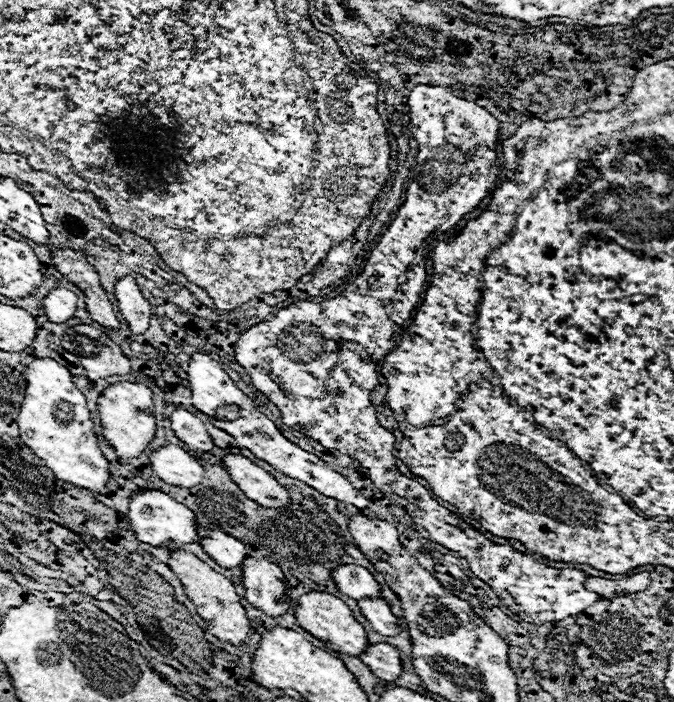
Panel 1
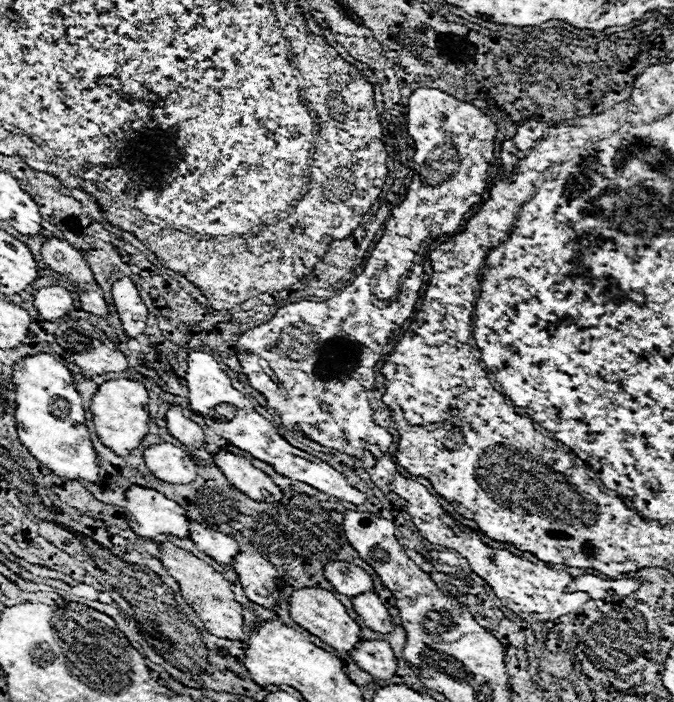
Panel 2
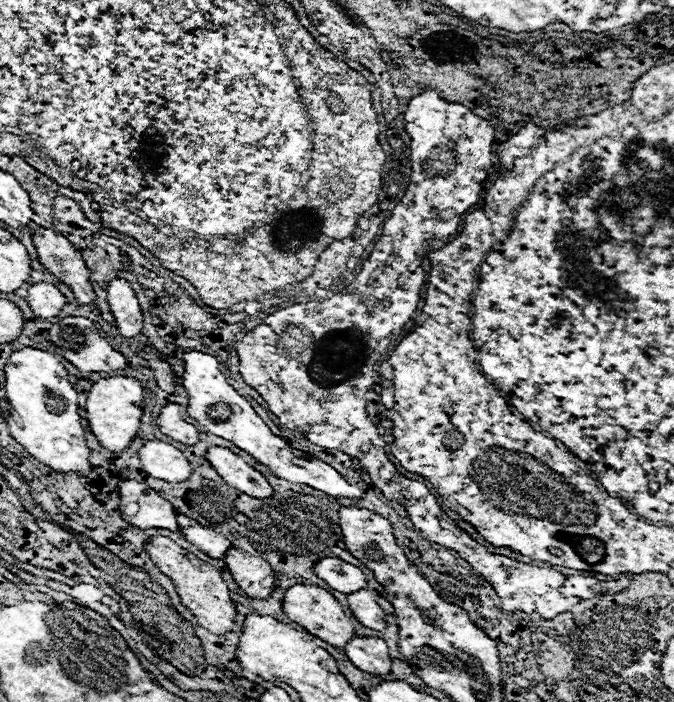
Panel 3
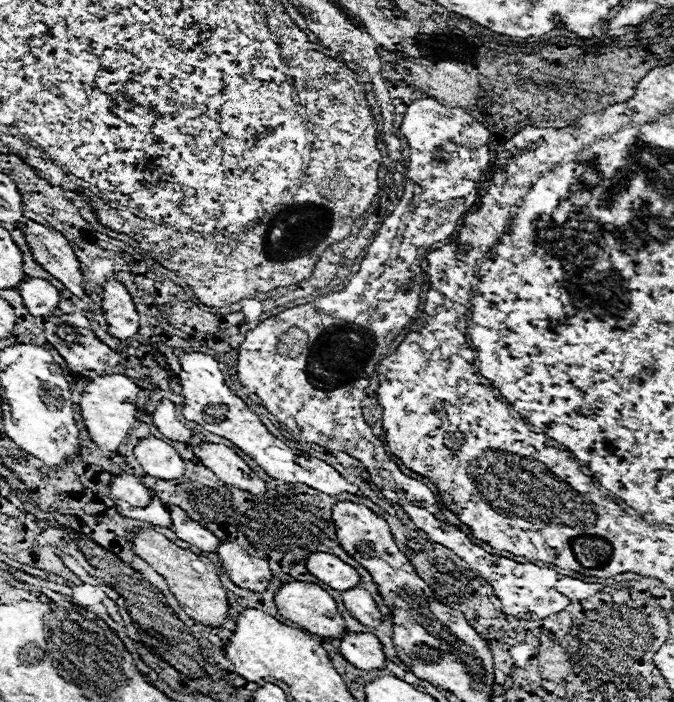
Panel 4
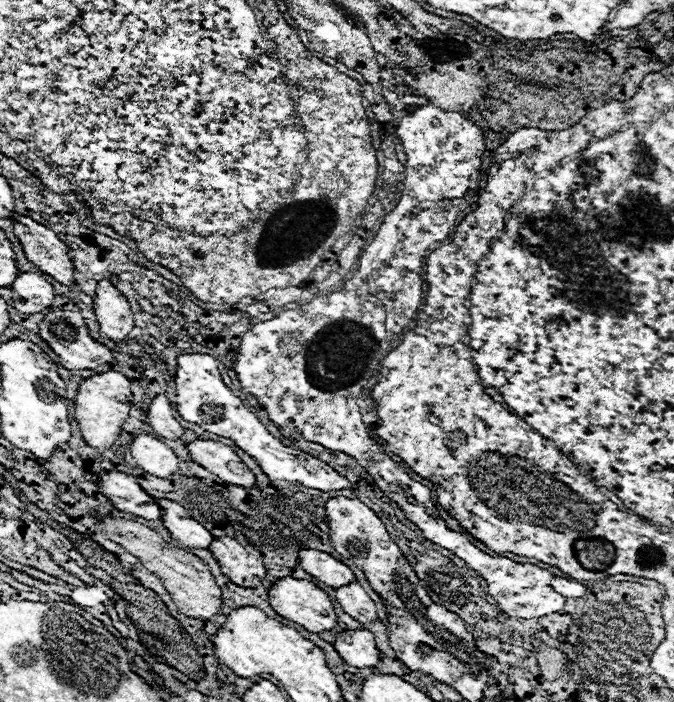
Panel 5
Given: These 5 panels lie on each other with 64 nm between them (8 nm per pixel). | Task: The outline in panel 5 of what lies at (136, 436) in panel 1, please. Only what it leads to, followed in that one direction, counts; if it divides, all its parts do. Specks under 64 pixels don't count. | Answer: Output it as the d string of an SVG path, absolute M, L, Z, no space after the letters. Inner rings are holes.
M120 372L96 374L92 378L86 378L80 384L76 400L74 400L74 414L76 414L76 422L80 426L84 440L92 448L104 450L104 448L112 448L116 444L116 438L122 432L122 424L126 422L126 418L130 414L130 406L132 406L130 398L132 398L132 384Z

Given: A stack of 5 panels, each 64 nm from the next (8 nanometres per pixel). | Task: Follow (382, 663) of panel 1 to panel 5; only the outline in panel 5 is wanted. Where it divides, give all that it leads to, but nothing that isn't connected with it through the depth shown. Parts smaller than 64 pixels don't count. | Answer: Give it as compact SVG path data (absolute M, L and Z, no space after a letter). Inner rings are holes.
M342 630L336 634L334 642L340 658L356 668L372 668L380 662L380 652L376 648L374 636L368 630Z

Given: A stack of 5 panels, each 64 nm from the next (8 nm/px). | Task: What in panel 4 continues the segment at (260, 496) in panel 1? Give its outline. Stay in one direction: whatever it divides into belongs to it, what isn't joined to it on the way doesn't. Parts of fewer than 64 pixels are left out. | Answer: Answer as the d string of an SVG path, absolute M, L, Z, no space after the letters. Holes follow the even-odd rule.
M202 444L196 450L196 458L210 468L222 482L252 492L252 494L264 494L266 484L264 480L228 446L222 444Z

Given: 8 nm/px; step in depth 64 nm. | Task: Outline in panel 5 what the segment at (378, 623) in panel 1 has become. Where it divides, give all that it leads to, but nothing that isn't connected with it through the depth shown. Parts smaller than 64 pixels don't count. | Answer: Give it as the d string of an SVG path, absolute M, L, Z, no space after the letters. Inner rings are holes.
M352 582L348 586L336 588L336 600L344 608L346 614L356 618L358 622L376 622L376 606L372 598L364 592L364 588L358 582Z

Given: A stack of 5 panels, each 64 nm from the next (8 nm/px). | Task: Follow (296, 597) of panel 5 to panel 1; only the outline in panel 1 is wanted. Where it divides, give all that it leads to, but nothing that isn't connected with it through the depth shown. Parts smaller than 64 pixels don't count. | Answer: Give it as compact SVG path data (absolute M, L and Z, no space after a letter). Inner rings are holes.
M308 592L308 594L300 596L298 606L296 606L296 620L298 620L298 626L302 626L306 632L310 632L314 638L322 640L326 646L330 646L336 652L360 656L370 646L370 642L366 638L366 630L354 618L352 610L340 598L336 598L328 592Z

